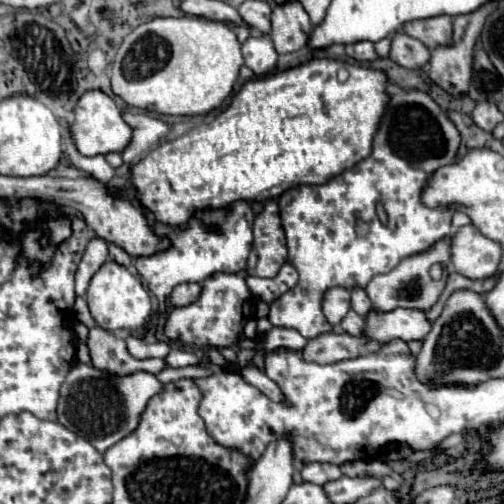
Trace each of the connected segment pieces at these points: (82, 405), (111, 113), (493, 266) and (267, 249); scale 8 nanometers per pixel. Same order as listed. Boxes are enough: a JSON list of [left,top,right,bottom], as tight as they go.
[[57,363,163,453],[71,91,131,155],[451,225,503,279],[247,205,287,277]]

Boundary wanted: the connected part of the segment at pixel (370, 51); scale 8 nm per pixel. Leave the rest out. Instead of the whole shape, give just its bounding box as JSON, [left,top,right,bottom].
[345,41,377,61]

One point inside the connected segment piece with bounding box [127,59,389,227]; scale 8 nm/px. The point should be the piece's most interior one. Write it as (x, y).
(299, 126)

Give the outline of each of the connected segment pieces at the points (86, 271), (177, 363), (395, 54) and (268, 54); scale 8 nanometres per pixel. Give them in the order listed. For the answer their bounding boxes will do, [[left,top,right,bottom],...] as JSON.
[[75,237,109,295],[167,349,201,367],[389,33,429,69],[241,35,279,75]]

